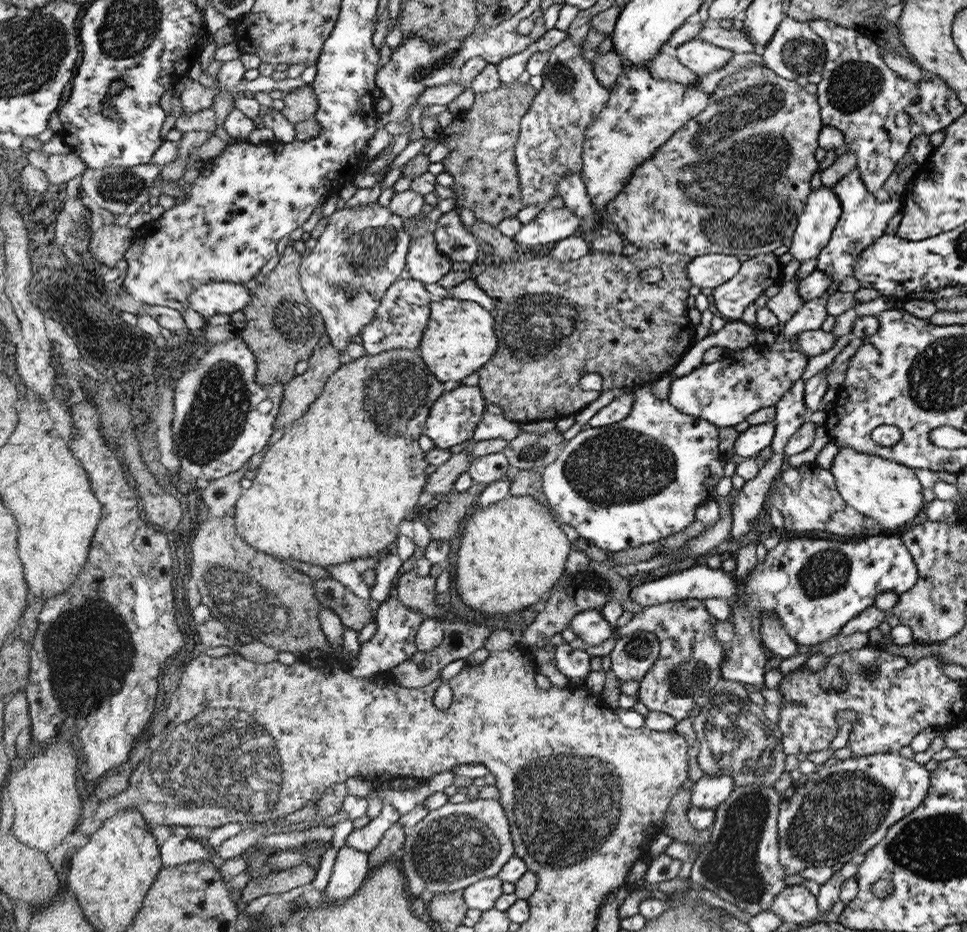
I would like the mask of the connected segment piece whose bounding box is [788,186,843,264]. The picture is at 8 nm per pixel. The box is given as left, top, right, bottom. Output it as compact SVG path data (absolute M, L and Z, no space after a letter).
M822 186L808 196L803 215L792 235L788 253L800 263L818 258L835 232L843 215L839 196L828 186Z

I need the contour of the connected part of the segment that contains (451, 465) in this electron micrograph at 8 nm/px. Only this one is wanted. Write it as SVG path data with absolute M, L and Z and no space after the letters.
M471 446L461 453L454 453L452 456L440 466L437 466L435 472L431 474L428 481L427 490L432 496L440 496L440 494L448 494L450 490L454 490L456 479L463 473L467 472L469 463Z

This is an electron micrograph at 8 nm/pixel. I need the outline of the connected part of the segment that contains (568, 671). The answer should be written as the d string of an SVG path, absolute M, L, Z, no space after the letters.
M563 641L556 646L554 659L558 671L572 682L577 680L580 684L583 684L587 680L588 673L591 671L591 656L585 650Z

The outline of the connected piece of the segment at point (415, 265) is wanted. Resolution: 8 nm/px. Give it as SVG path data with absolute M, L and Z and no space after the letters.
M431 230L411 242L407 267L412 279L424 284L437 283L452 270L453 264L436 249L434 232Z

